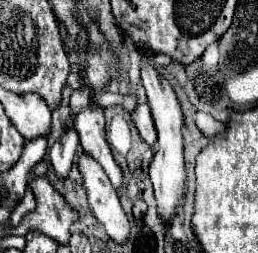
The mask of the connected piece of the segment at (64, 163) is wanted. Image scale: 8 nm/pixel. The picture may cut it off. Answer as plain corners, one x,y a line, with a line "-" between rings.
71,129
67,135
63,135
51,149
49,149
49,163
57,175
57,179
65,179
71,171
71,165
73,165
73,157
75,157
75,151
77,151
77,145
79,145
79,139
77,139
77,133

